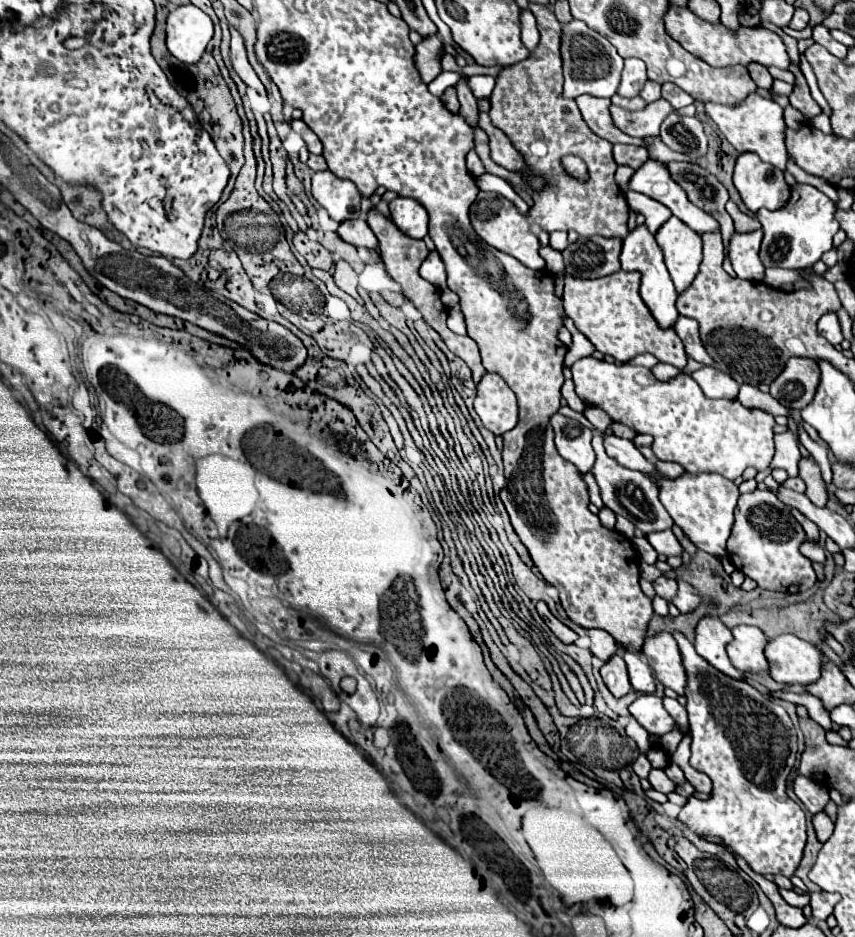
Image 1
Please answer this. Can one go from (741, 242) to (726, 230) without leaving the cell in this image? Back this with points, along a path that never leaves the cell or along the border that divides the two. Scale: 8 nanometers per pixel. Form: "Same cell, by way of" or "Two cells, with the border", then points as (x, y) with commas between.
Two cells, with the border (735, 231), (729, 239), (727, 253), (729, 253), (731, 265), (733, 265), (737, 277)

